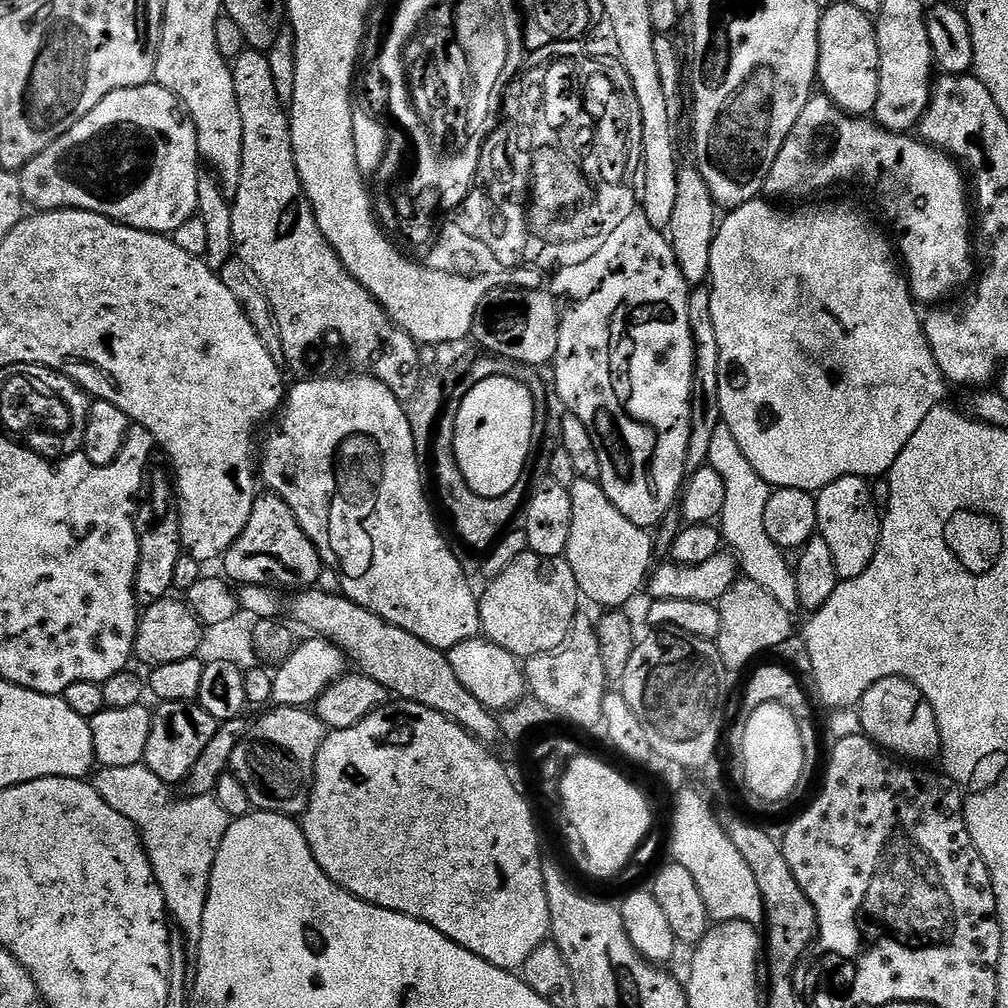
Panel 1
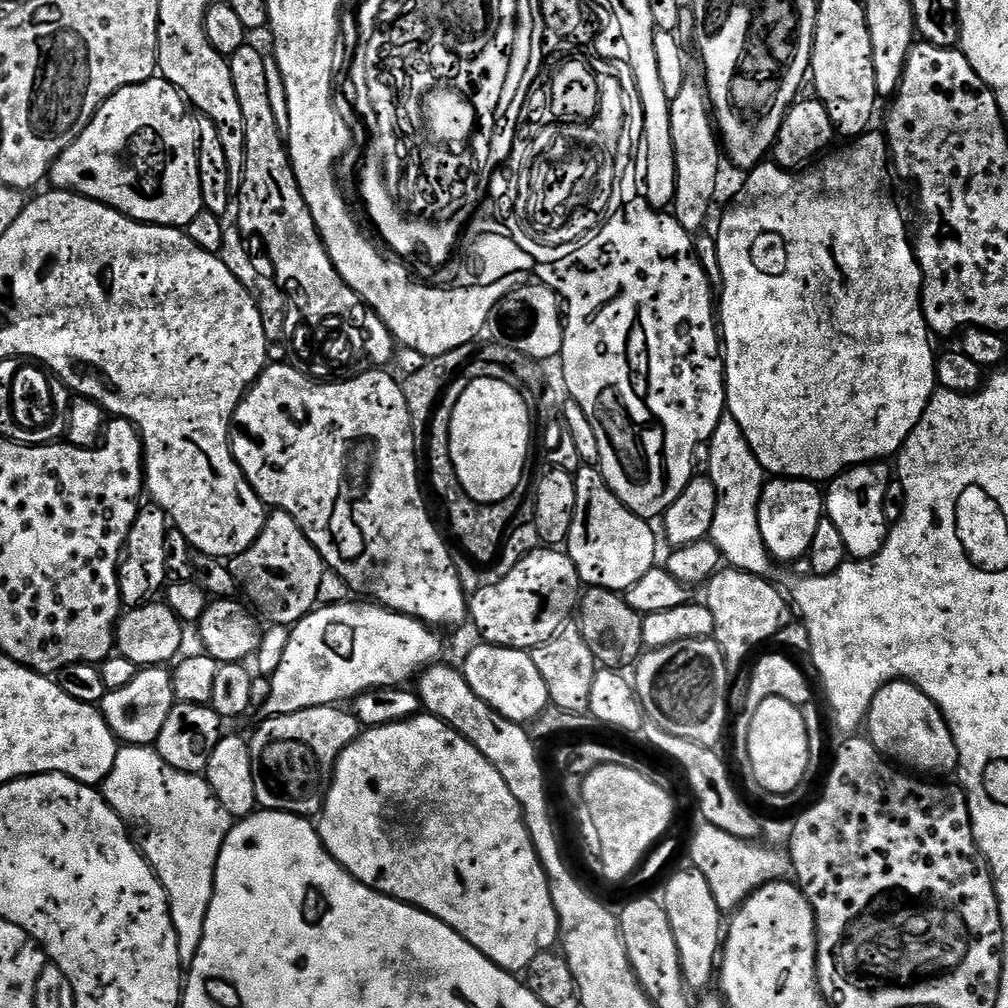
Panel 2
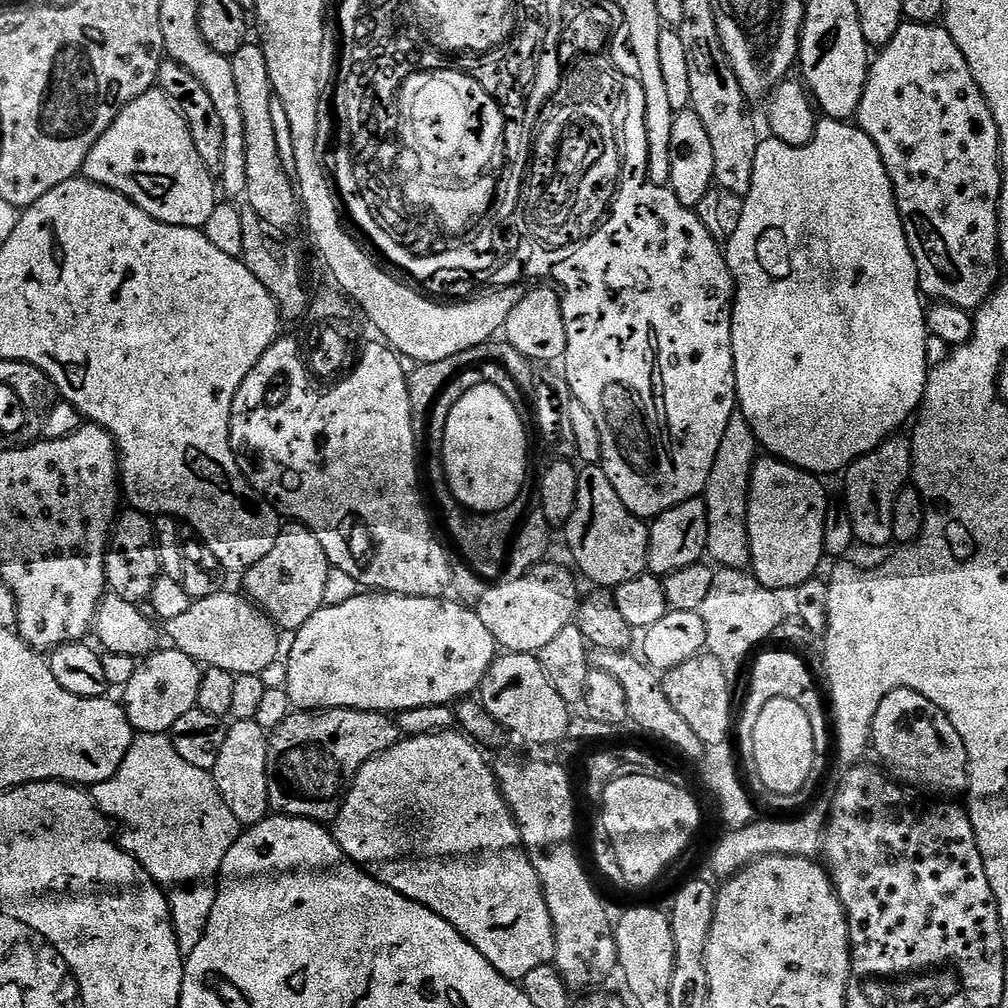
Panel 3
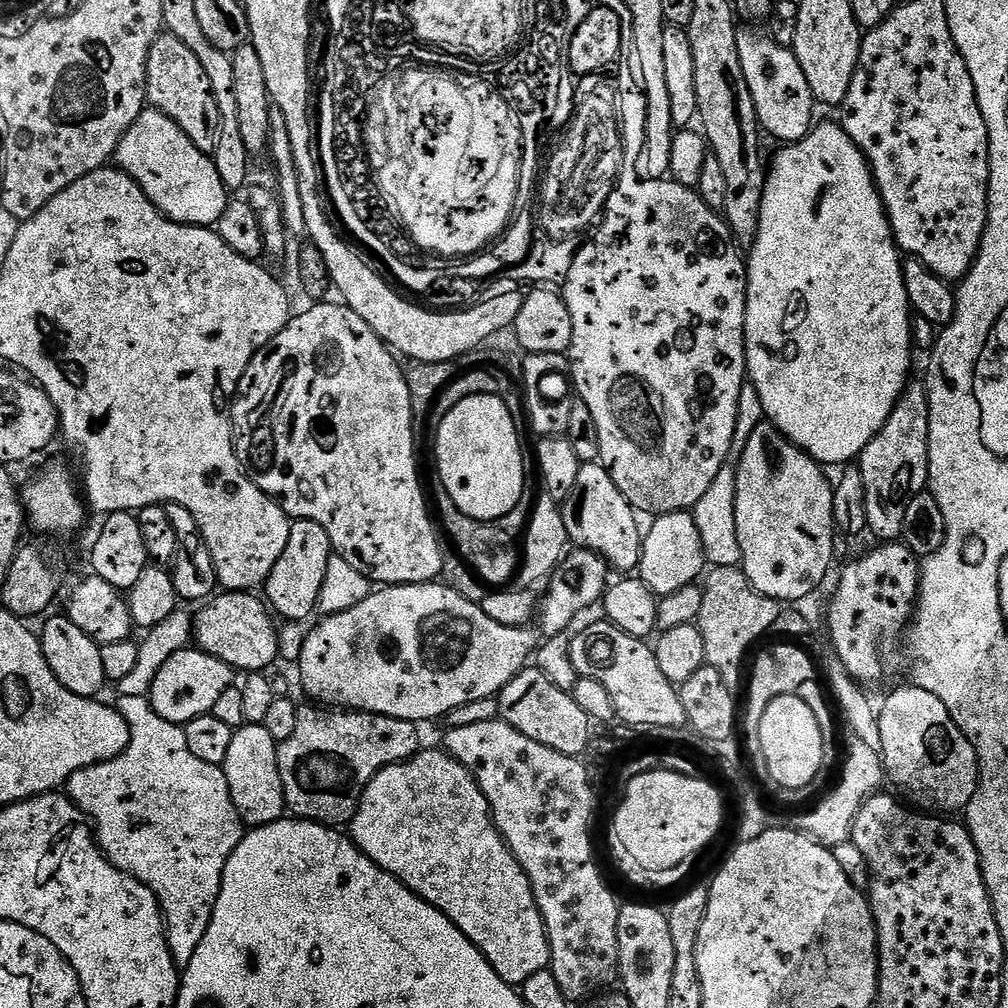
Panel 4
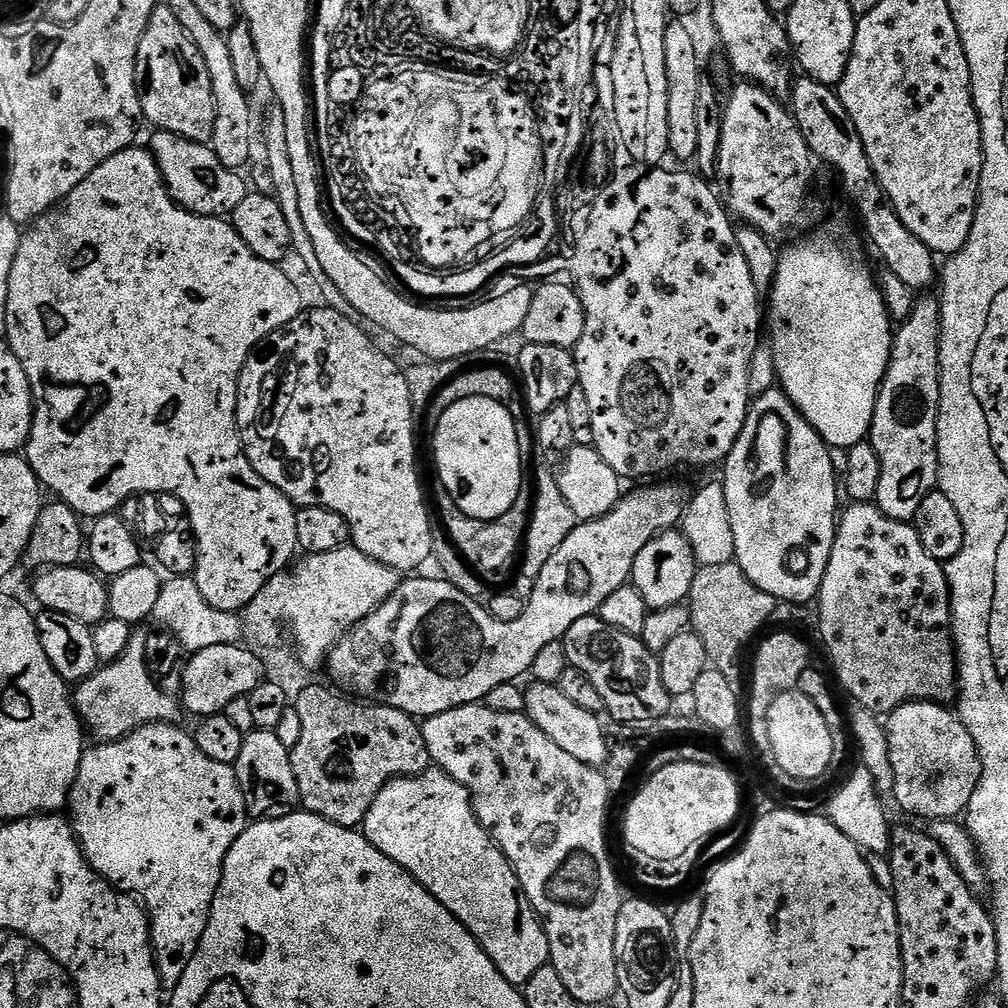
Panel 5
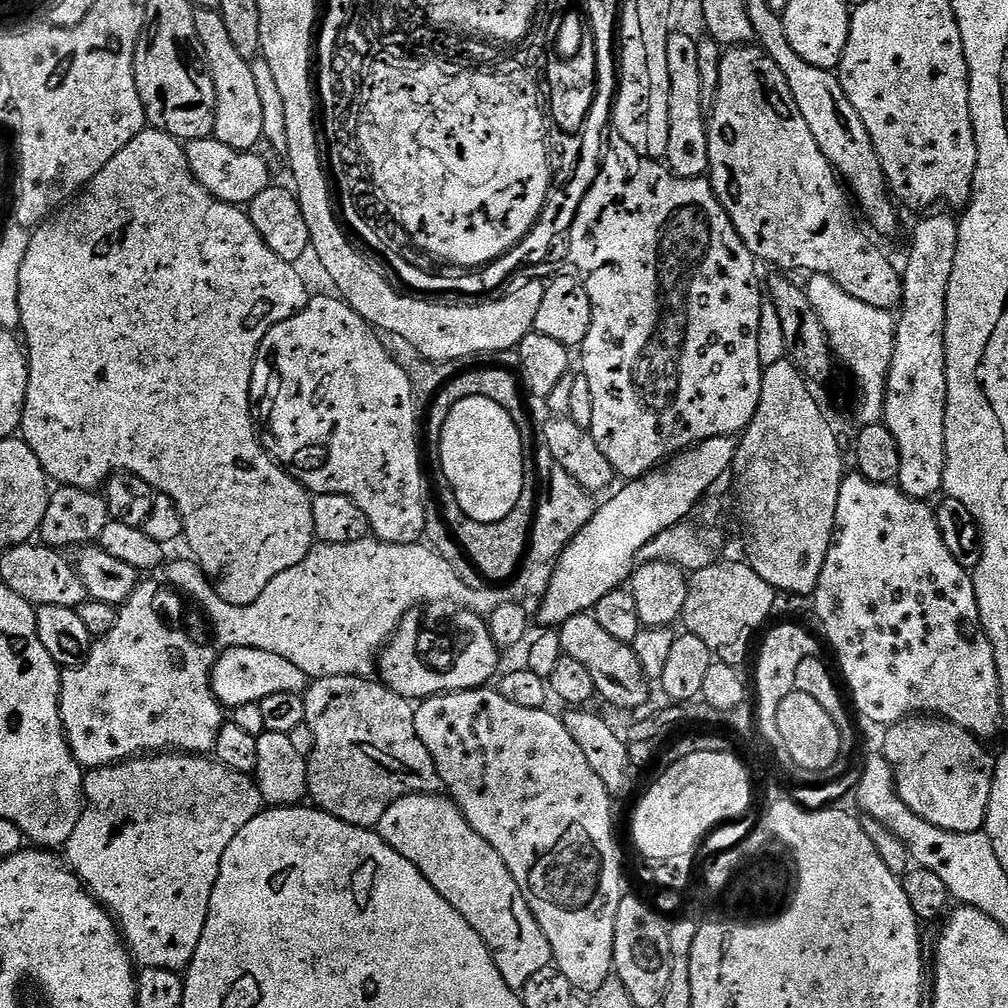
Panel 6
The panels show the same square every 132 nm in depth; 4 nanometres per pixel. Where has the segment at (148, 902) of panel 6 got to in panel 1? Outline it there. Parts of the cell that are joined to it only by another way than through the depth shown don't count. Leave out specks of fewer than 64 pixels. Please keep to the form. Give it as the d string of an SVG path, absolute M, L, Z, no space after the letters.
M143 762L134 766L100 768L94 776L94 787L100 797L114 806L118 814L132 821L140 831L140 839L152 863L154 878L164 895L164 907L168 909L171 923L180 927L179 935L189 945L199 945L210 874L214 858L222 846L222 838L226 838L230 818L226 810L218 806L215 795L188 796L184 800L168 801L166 797L152 792L136 800L136 784L156 786L160 784L160 779Z

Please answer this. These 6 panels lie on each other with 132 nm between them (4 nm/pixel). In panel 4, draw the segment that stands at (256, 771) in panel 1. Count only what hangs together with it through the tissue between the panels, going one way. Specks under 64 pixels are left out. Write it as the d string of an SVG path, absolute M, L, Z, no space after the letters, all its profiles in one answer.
M306 706L300 708L298 726L294 726L294 734L290 738L279 741L278 774L282 778L284 802L292 808L297 817L307 818L313 824L327 824L329 826L344 826L352 819L356 808L360 805L360 796L364 793L370 781L380 771L391 764L401 764L421 751L420 732L415 723L402 718L389 716L375 716L372 712L358 712L355 710L329 710L324 706Z

